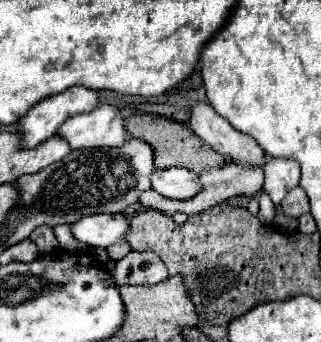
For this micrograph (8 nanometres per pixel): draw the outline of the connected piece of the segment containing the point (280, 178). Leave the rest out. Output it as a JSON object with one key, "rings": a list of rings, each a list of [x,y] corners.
{"rings":[[[270,159],[264,165],[264,191],[274,205],[280,205],[284,195],[300,181],[300,167],[292,159]]]}

